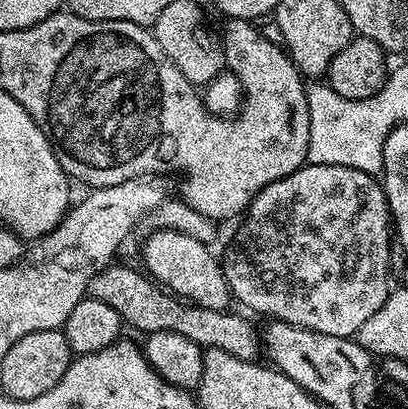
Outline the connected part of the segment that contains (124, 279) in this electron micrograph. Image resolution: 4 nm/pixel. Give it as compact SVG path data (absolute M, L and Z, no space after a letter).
M112 263L104 271L100 271L90 281L89 296L100 299L100 303L108 303L116 315L122 317L127 326L139 329L142 335L156 331L176 331L176 335L185 335L192 339L203 350L219 349L228 351L228 355L236 355L236 359L253 361L260 353L260 329L257 329L249 316L241 317L235 311L209 309L199 305L191 305L181 297L175 297L145 272L137 273L126 265Z

